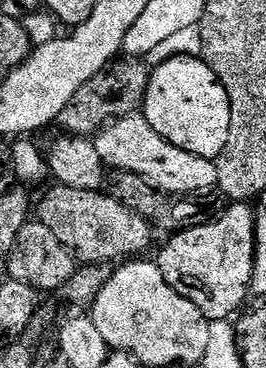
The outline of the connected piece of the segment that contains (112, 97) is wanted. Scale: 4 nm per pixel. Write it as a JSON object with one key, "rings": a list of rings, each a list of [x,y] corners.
{"rings":[[[124,54],[111,60],[82,86],[82,90],[78,90],[78,94],[74,94],[74,98],[70,98],[70,102],[66,102],[56,119],[59,131],[69,136],[92,138],[122,117],[137,115],[144,106],[149,75],[150,68],[143,59]]]}

